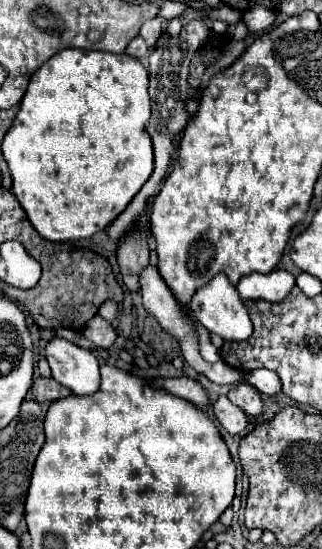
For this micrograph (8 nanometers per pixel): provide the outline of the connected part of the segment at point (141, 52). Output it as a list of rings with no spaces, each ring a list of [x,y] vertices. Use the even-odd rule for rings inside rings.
[[[134,37],[134,39],[130,41],[130,45],[128,45],[126,53],[128,53],[130,57],[140,59],[140,57],[144,57],[144,55],[148,53],[148,47],[146,47],[146,43],[144,43],[144,39],[142,39],[142,37]]]

